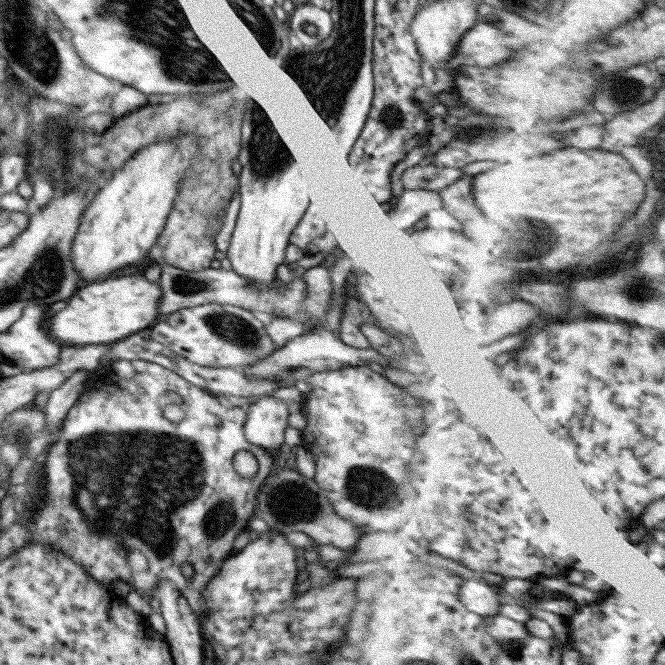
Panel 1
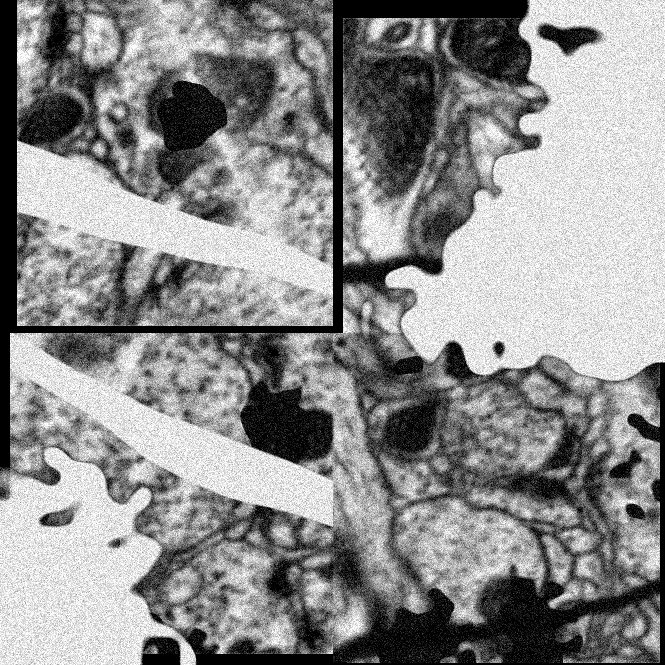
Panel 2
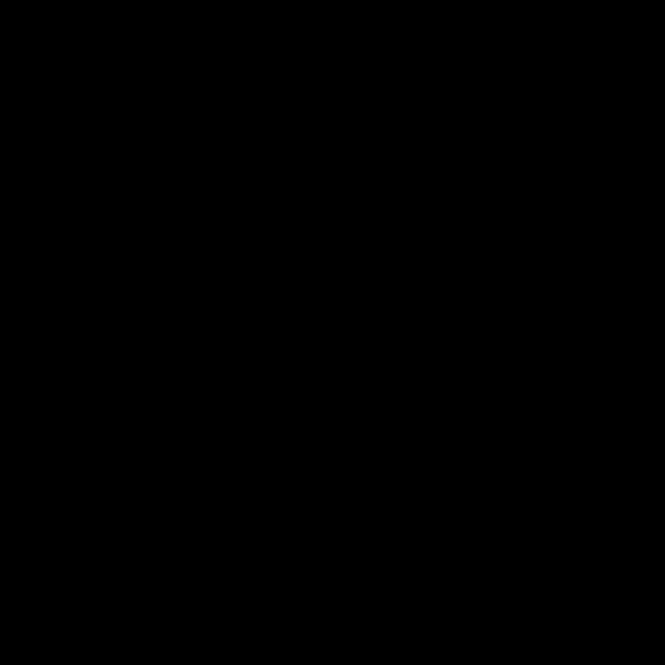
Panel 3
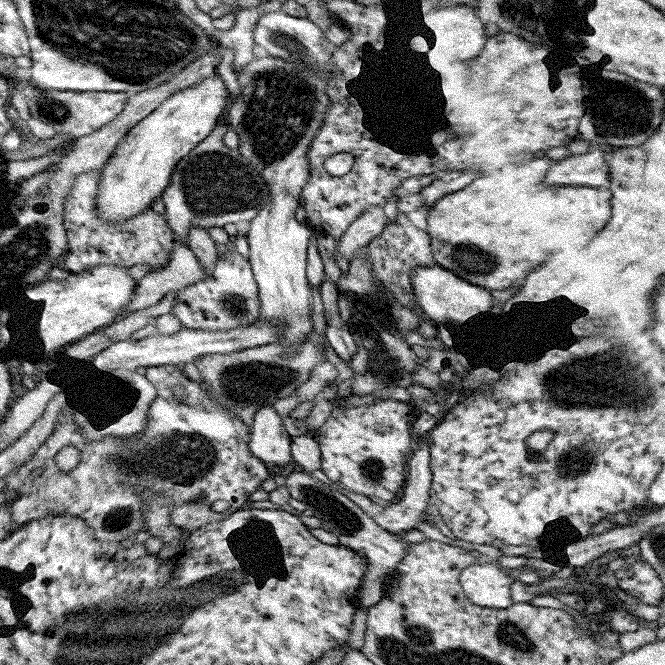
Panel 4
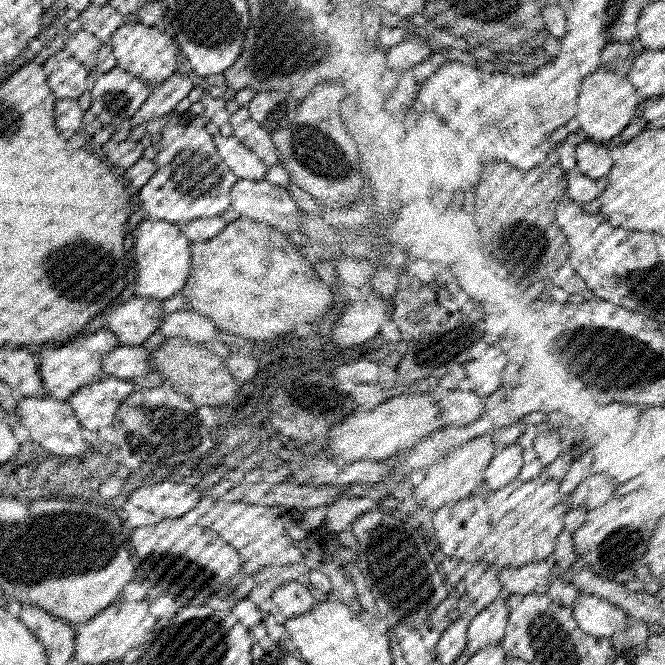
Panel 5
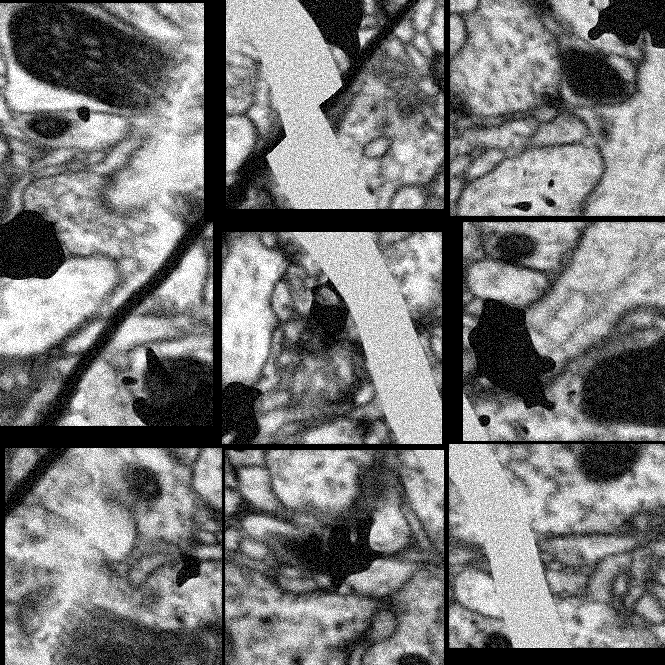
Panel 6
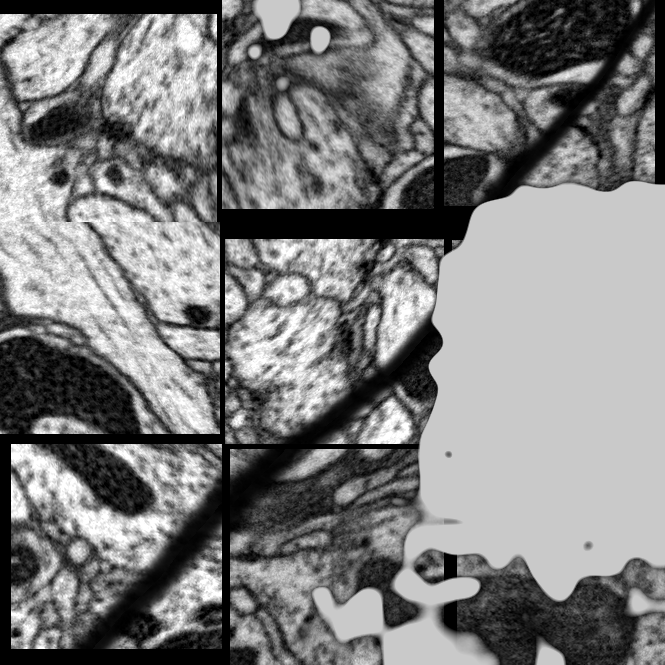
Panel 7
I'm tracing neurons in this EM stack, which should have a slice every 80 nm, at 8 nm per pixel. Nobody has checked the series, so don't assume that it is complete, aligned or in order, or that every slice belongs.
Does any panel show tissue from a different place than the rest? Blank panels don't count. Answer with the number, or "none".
5

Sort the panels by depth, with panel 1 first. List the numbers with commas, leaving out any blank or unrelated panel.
1, 2, 4, 6, 7

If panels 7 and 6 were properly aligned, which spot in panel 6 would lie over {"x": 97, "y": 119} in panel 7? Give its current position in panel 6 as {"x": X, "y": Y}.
{"x": 566, "y": 83}

